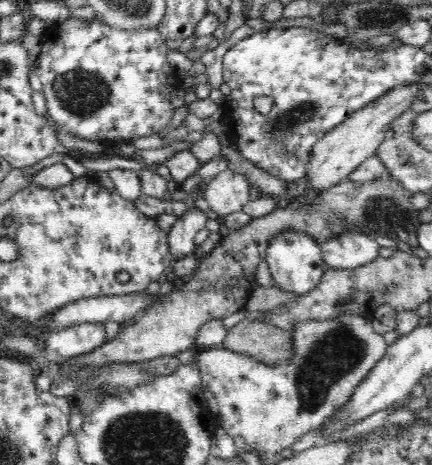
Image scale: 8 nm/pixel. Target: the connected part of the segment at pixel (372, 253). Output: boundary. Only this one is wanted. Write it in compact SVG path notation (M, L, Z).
M347 230L321 244L330 269L348 270L366 266L378 257L380 246L367 232Z

